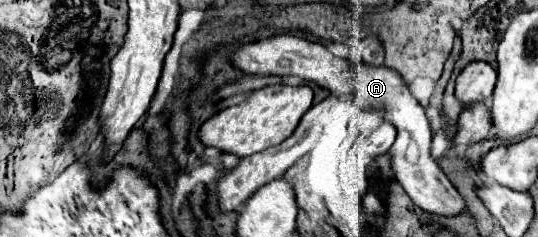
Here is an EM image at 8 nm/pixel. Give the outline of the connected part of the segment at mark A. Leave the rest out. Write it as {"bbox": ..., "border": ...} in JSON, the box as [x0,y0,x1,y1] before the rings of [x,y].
{"bbox":[232,34,466,216],"border":[[[288,34],[264,38],[240,48],[232,56],[232,64],[244,70],[246,74],[256,74],[256,76],[288,76],[288,74],[300,76],[302,80],[310,80],[322,88],[328,88],[336,96],[352,94],[358,100],[360,108],[364,110],[382,112],[384,120],[394,124],[394,128],[398,130],[398,136],[392,148],[388,150],[388,158],[396,182],[406,190],[410,200],[416,206],[442,216],[454,216],[466,208],[462,196],[456,192],[448,176],[430,158],[430,142],[432,142],[430,120],[422,104],[408,90],[408,84],[404,82],[398,70],[372,64],[362,64],[360,68],[356,68],[356,64],[350,58],[334,56],[326,46],[318,42],[310,42],[306,38],[288,36]]]}

